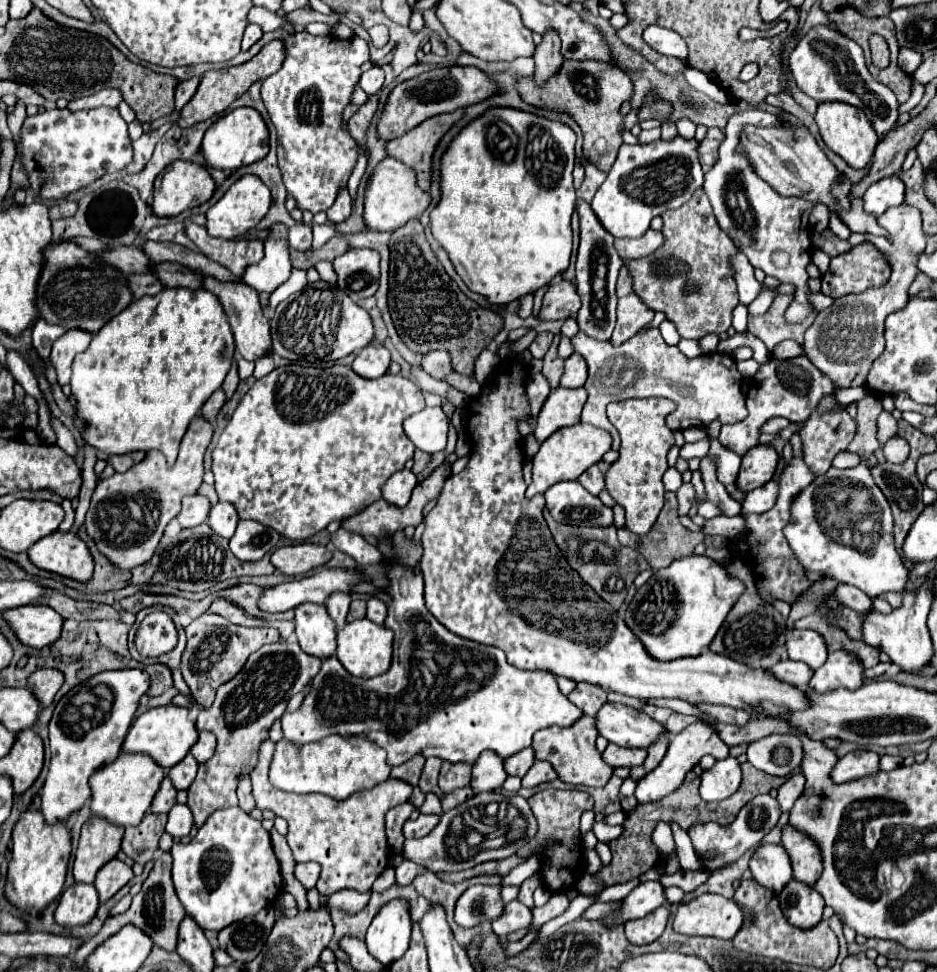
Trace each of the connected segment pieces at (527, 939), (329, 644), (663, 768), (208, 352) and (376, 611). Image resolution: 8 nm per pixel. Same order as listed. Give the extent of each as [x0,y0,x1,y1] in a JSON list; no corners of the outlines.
[[504,930,540,954],[296,603,336,657],[634,721,729,803],[72,287,234,465],[366,597,388,625]]

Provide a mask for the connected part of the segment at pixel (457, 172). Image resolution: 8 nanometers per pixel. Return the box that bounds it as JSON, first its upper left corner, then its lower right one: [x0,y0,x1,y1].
[430,107,576,305]

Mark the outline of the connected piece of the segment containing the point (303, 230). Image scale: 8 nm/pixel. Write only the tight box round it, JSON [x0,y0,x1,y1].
[288,223,312,251]

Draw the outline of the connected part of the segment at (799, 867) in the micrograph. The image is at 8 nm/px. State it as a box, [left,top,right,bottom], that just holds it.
[782,825,822,887]

